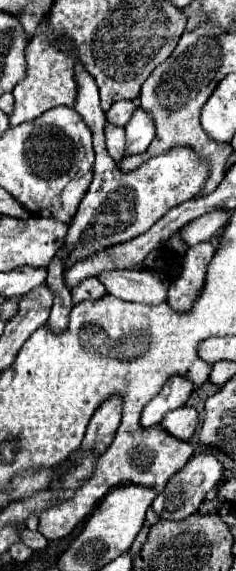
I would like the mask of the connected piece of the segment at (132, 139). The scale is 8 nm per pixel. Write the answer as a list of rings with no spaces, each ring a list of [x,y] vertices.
[[[138,107],[132,115],[132,119],[128,121],[126,129],[126,151],[124,157],[128,155],[140,155],[148,149],[150,141],[154,139],[154,123],[152,117],[148,113],[144,113],[142,107]]]

